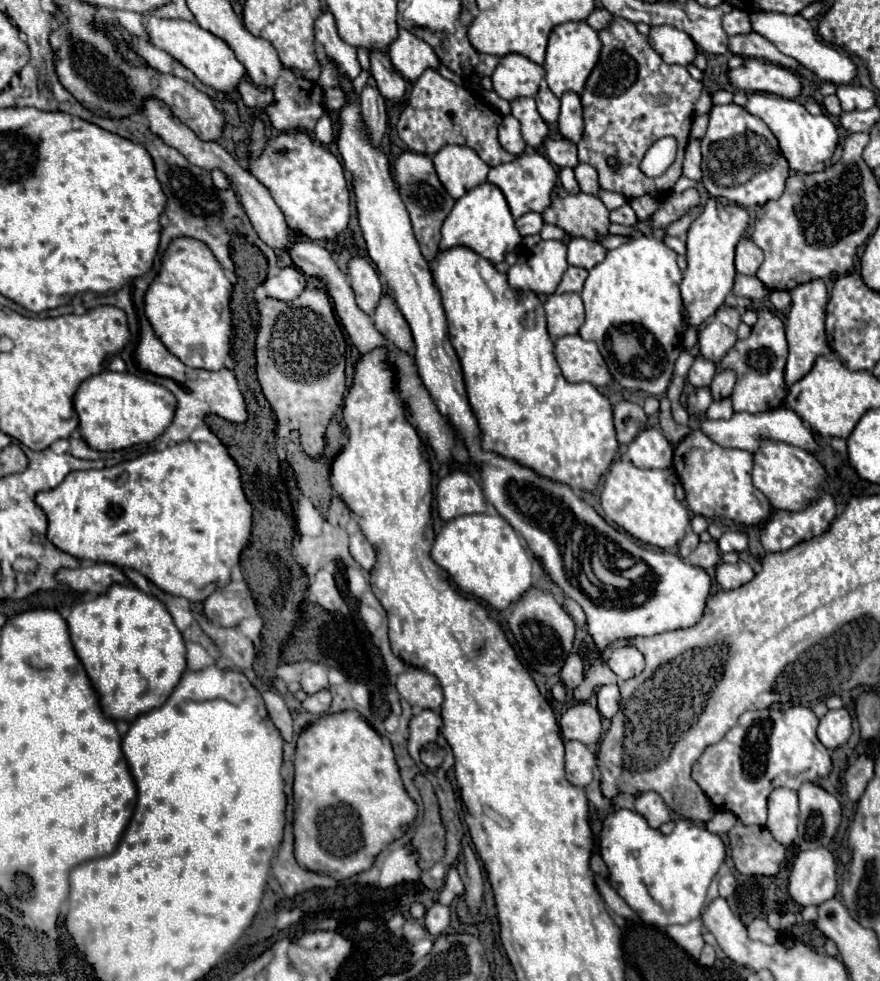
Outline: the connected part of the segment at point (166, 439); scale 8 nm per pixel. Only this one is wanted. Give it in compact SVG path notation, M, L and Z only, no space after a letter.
M154 377L154 381L170 389L176 397L172 425L154 442L155 450L159 451L144 453L132 461L106 469L72 471L58 487L38 493L36 503L48 517L48 541L60 551L76 559L136 569L162 591L188 601L200 601L200 591L206 585L222 585L230 579L232 565L238 563L240 551L250 541L252 505L244 497L240 471L228 455L226 446L209 428L206 429L206 425L196 429L204 423L204 415L216 414L208 413L208 401L212 399L199 397L200 405L196 405L196 397L176 385L176 381L166 377Z

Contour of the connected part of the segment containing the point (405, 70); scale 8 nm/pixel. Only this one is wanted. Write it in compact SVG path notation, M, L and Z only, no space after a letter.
M400 29L398 39L388 49L388 57L394 69L408 81L416 81L426 69L440 67L440 59L434 49L406 29Z

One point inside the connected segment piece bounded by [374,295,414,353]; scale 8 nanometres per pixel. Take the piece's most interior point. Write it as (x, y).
(389, 321)

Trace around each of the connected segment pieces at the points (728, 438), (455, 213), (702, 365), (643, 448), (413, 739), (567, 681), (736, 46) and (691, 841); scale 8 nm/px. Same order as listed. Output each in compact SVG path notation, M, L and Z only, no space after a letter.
M772 409L768 413L758 413L758 415L750 415L750 413L734 413L732 419L724 421L710 421L710 419L702 419L700 427L704 433L708 433L708 437L712 437L712 441L716 441L722 447L736 447L736 449L744 449L744 451L758 451L762 441L780 441L780 443L788 443L794 447L800 447L808 453L816 453L818 451L818 443L814 441L812 431L802 423L800 417L796 417L796 413L792 413L790 409Z
M484 183L484 185L478 185L476 189L470 189L464 197L456 201L452 211L444 219L442 239L438 249L446 251L450 247L468 247L478 255L482 255L484 259L488 259L490 263L500 263L504 255L514 251L520 241L522 237L514 227L514 219L510 215L510 209L502 191L492 183Z
M696 357L694 359L694 365L690 367L688 381L694 387L708 387L712 383L714 375L716 375L716 365L710 363L710 361L704 361L702 357Z
M644 429L628 447L626 459L640 469L666 469L672 463L668 439L658 429Z
M424 709L420 711L418 715L414 715L410 719L410 737L408 737L408 753L410 757L416 761L416 765L424 771L424 765L418 757L420 749L426 745L426 743L438 743L440 747L446 749L446 757L444 757L444 763L440 765L440 769L448 771L452 765L454 765L454 757L452 757L452 751L448 747L448 743L444 741L442 737L442 717L436 713L436 711L430 711L430 709Z
M572 653L560 671L560 679L566 687L578 687L584 681L584 665L578 653Z
M750 31L746 35L732 35L730 43L728 43L730 53L740 55L740 57L756 57L756 59L764 59L776 65L782 65L786 69L798 71L798 61L792 57L786 57L784 53L780 53L776 49L774 43L770 43L766 37L762 37L756 31Z
M616 809L608 813L602 821L600 855L610 871L607 882L635 911L639 920L653 927L668 927L686 925L700 915L706 901L708 885L724 861L726 849L718 835L708 833L708 829L698 827L688 819L678 819L674 831L670 835L664 835L658 829L650 827L640 813L630 809Z

